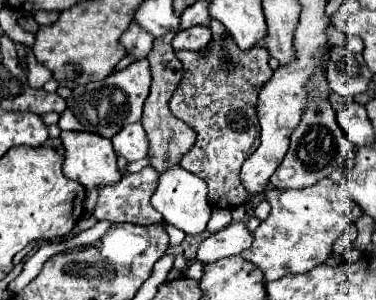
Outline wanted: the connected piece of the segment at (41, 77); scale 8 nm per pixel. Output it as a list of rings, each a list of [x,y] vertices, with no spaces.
[[[26,47],[26,54],[28,65],[28,84],[31,84],[33,88],[41,88],[45,82],[49,82],[49,80],[51,80],[51,72],[49,72],[45,66],[41,66],[37,60],[35,60],[32,49],[29,47]]]

